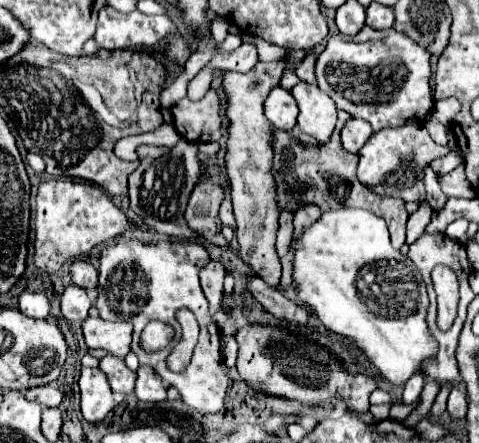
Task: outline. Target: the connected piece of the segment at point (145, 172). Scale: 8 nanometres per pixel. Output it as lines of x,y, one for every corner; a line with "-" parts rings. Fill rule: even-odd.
184,139
178,141
178,145
160,159
142,159
138,169
128,177
130,187
130,209
136,211
146,225
156,229
162,235
168,235
172,239
190,239
198,237
188,229
184,221
184,209
188,203
188,197
200,177
200,161
198,161
198,145
188,143
-
148,177
150,181
146,183

